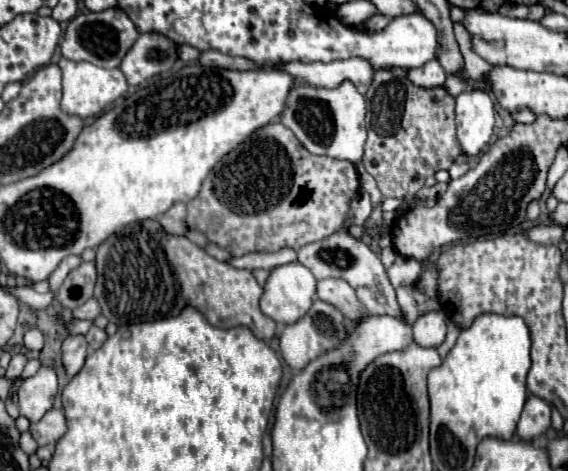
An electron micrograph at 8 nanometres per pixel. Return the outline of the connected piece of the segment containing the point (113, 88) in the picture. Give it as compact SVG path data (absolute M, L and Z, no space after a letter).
M60 58L58 66L62 68L62 82L64 82L62 110L66 114L74 114L80 118L100 116L116 98L120 98L128 90L128 82L118 68L104 70L90 62L72 62L66 58Z

